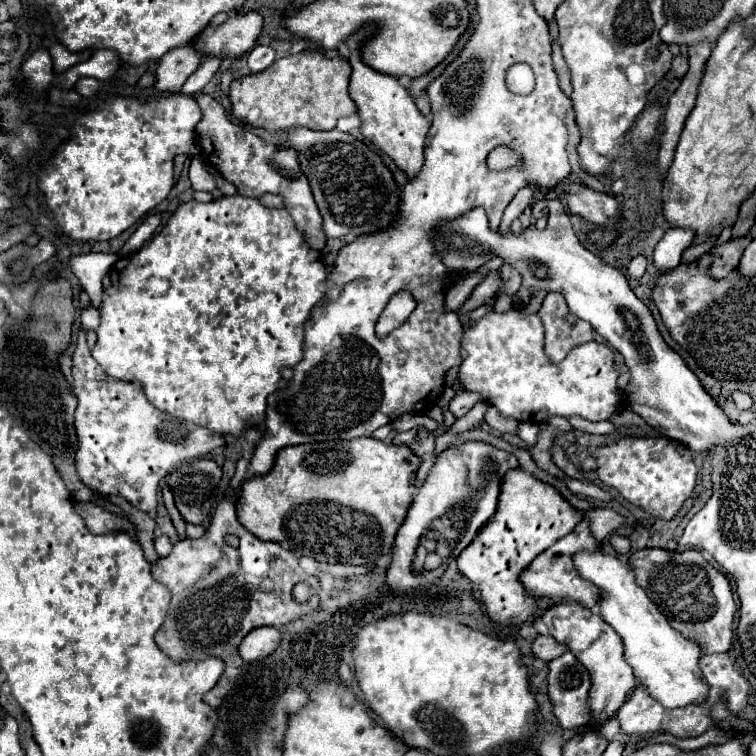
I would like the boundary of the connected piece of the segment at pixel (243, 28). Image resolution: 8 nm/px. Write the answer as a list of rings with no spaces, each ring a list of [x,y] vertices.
[[[250,10],[246,14],[234,14],[224,24],[216,28],[207,27],[198,35],[197,41],[206,44],[198,42],[196,48],[204,52],[206,58],[240,56],[256,46],[262,26],[264,26],[264,18],[258,12]]]

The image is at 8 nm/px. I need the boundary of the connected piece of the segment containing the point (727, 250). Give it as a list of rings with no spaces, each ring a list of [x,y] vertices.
[[[748,234],[748,236],[736,238],[736,240],[728,240],[724,244],[718,244],[712,254],[714,262],[710,266],[710,274],[720,280],[720,278],[728,276],[732,270],[736,270],[740,258],[742,258],[742,252],[750,244],[750,240],[752,240],[752,236]]]

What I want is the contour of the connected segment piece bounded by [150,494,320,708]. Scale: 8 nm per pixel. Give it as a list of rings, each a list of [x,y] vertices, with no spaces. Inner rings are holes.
[[[224,496],[210,520],[210,526],[206,530],[206,534],[198,540],[180,540],[172,554],[166,556],[166,558],[160,558],[156,564],[152,564],[152,576],[156,582],[164,584],[170,592],[172,592],[172,600],[170,600],[170,608],[168,608],[168,616],[164,620],[164,624],[158,628],[154,640],[158,644],[158,648],[170,656],[172,662],[188,662],[188,660],[204,660],[208,656],[216,656],[220,660],[224,660],[226,668],[224,668],[224,674],[220,676],[216,688],[212,688],[210,692],[206,692],[204,696],[204,702],[212,708],[218,708],[220,702],[222,702],[222,696],[226,696],[230,692],[230,688],[236,684],[238,676],[240,676],[240,668],[244,664],[244,660],[238,656],[238,646],[240,646],[240,640],[252,632],[254,628],[258,626],[282,626],[282,624],[288,624],[308,612],[312,612],[316,606],[318,606],[318,580],[310,574],[306,574],[300,564],[298,564],[298,558],[282,548],[278,542],[264,542],[260,538],[256,538],[252,532],[244,530],[242,524],[238,522],[236,518],[236,496]],[[228,534],[234,534],[240,538],[240,546],[238,548],[232,548],[224,542],[224,536]],[[298,582],[306,582],[312,590],[314,590],[314,596],[300,604],[300,602],[294,602],[292,598],[292,588],[298,584]]]

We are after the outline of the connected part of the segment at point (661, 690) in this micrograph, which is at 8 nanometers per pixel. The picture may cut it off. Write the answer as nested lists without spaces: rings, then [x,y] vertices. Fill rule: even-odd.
[[[602,548],[576,554],[574,564],[582,578],[604,590],[600,600],[600,616],[622,638],[624,660],[632,666],[636,680],[646,688],[646,692],[666,708],[704,704],[710,686],[698,666],[700,648],[668,624],[666,616],[660,614],[646,592],[638,588],[632,568],[624,566],[616,554],[606,554]]]

